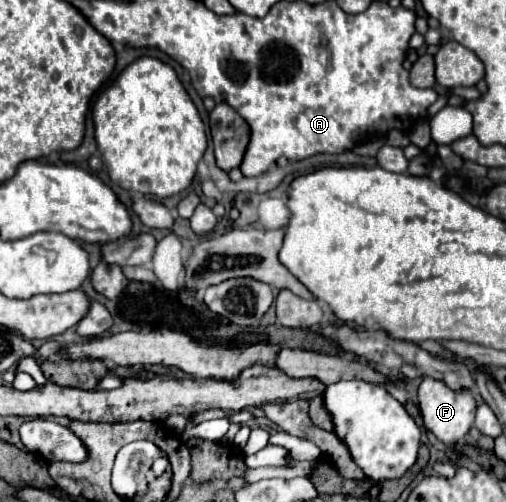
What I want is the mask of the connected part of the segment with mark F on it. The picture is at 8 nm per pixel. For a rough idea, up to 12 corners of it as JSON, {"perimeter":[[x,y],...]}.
{"perimeter":[[423,378],[419,412],[443,444],[457,444],[475,420],[471,390]]}

